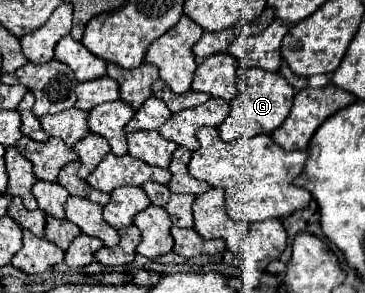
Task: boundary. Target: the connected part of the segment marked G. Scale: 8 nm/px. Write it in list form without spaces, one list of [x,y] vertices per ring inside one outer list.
[[[249,68],[245,80],[239,80],[239,94],[231,100],[231,112],[219,126],[219,136],[225,142],[237,138],[251,138],[257,134],[271,134],[287,118],[293,104],[295,90],[279,72],[269,72],[261,68]]]

